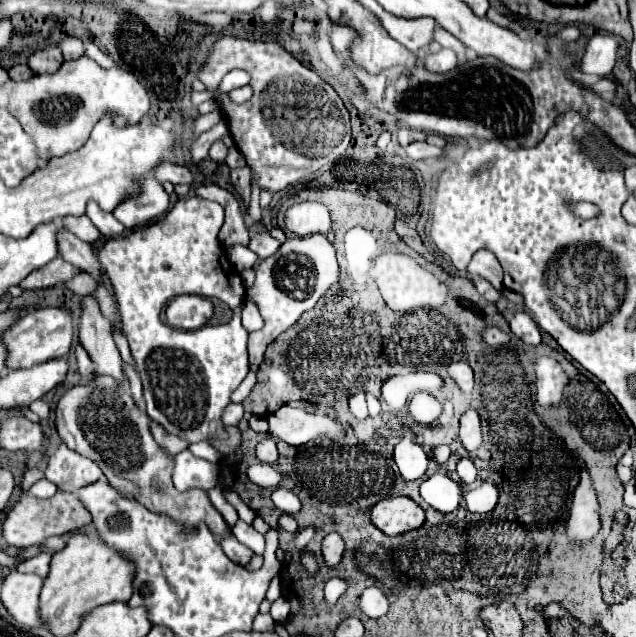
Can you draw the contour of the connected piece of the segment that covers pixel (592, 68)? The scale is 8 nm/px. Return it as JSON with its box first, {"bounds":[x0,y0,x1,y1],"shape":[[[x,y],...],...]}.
{"bounds":[580,32,618,76],"shape":[[[596,32],[586,46],[580,70],[586,74],[608,76],[616,64],[616,52],[618,52],[618,42],[614,40],[614,34]]]}

